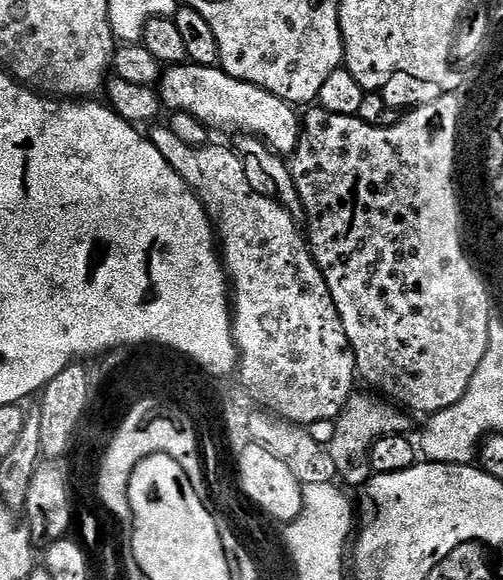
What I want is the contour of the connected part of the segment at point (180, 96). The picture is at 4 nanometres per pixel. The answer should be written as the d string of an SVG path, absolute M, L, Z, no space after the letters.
M184 62L164 67L157 81L157 93L164 109L193 114L211 130L224 128L230 134L258 136L271 151L284 158L290 157L299 145L301 116L292 105L264 88L233 78L218 66Z

